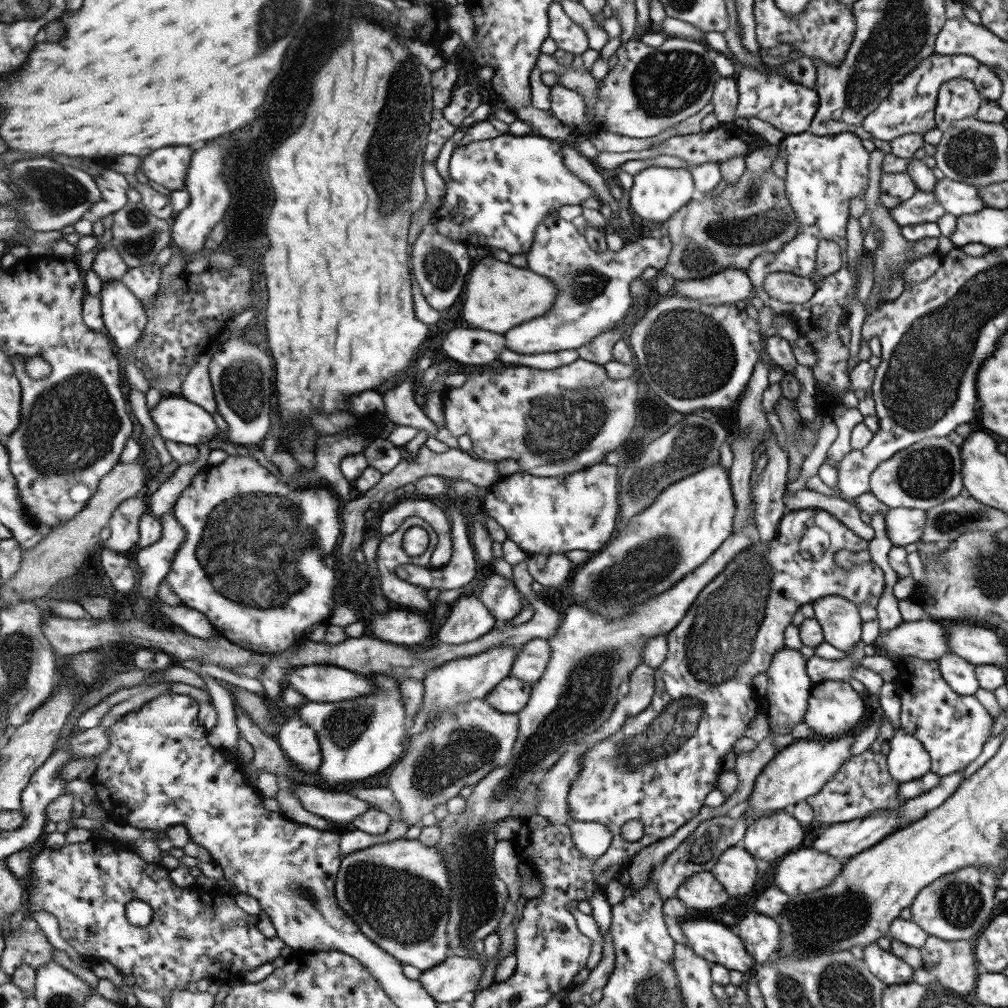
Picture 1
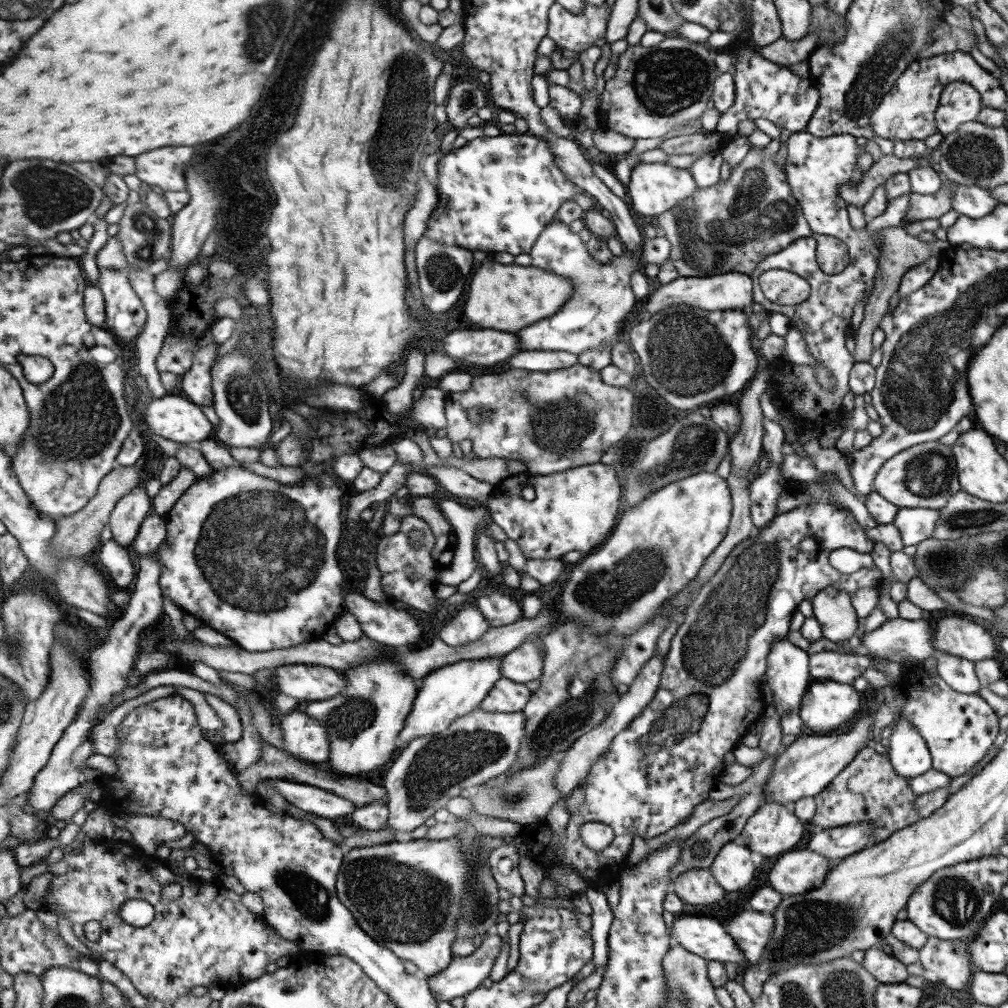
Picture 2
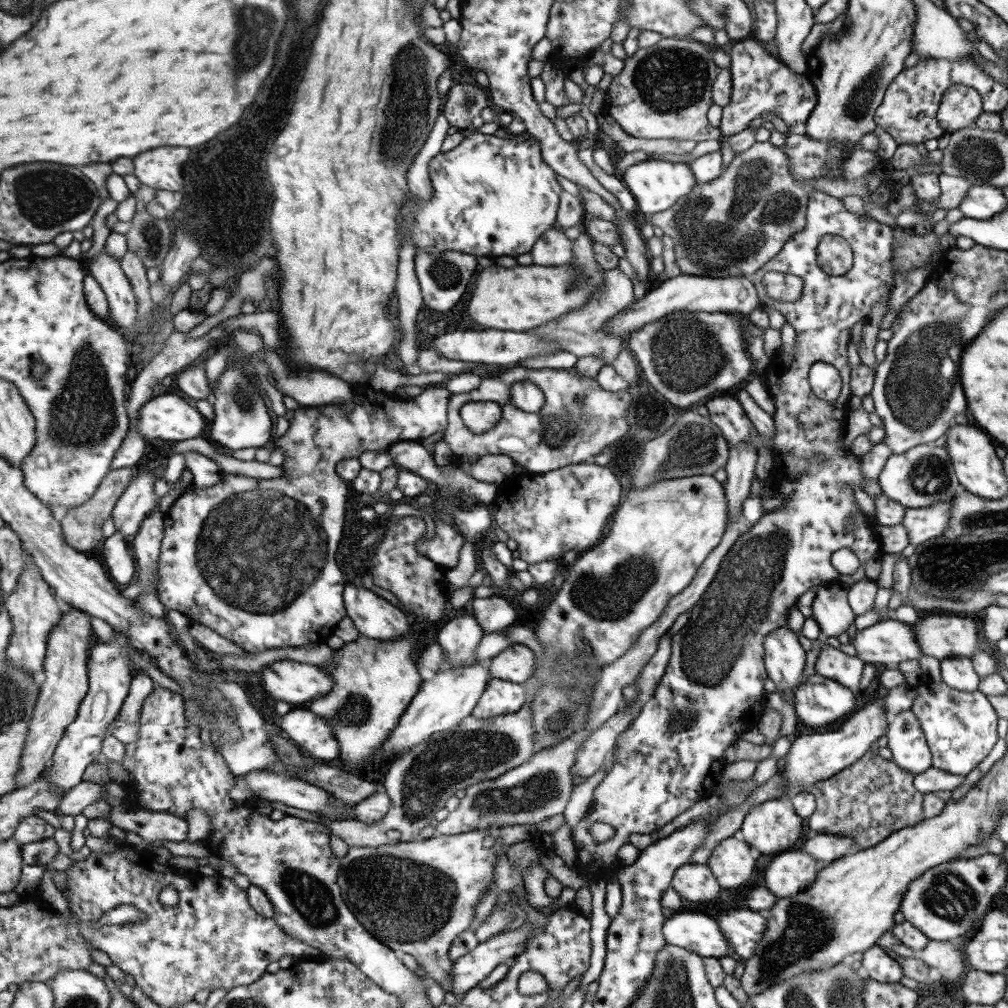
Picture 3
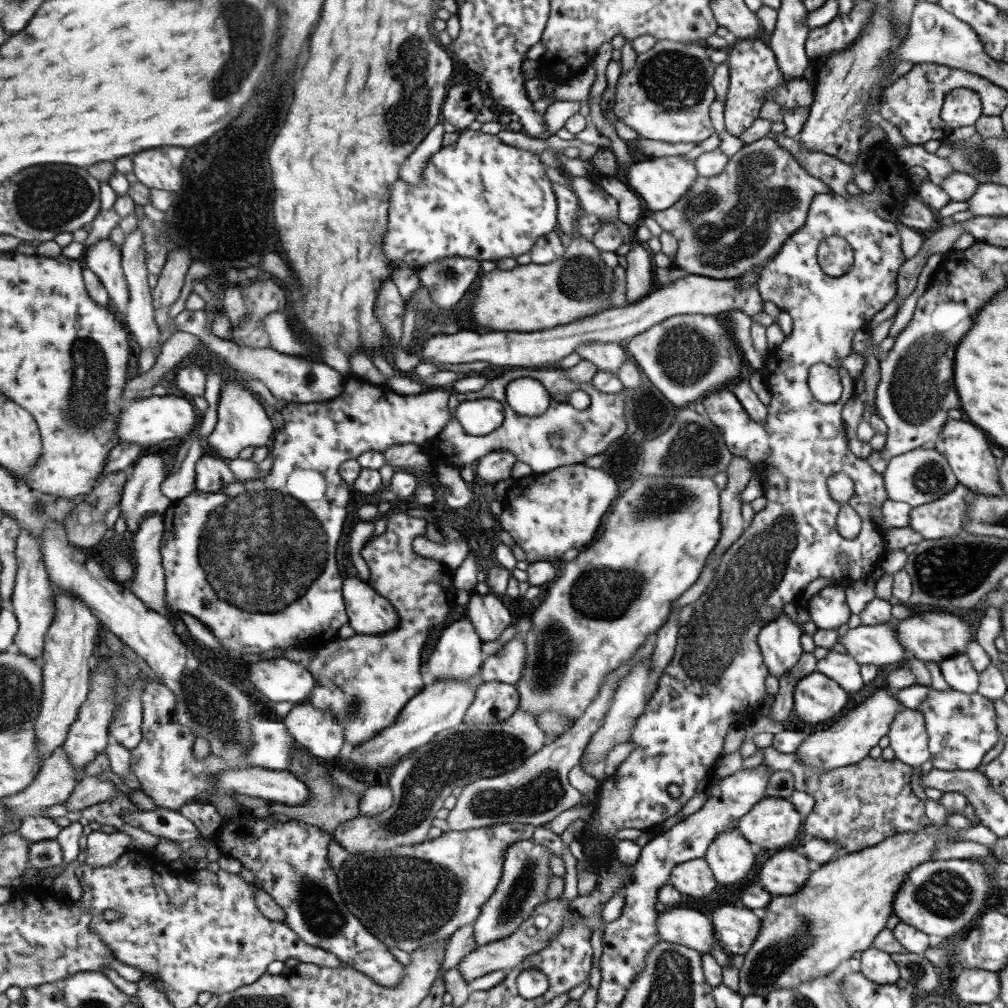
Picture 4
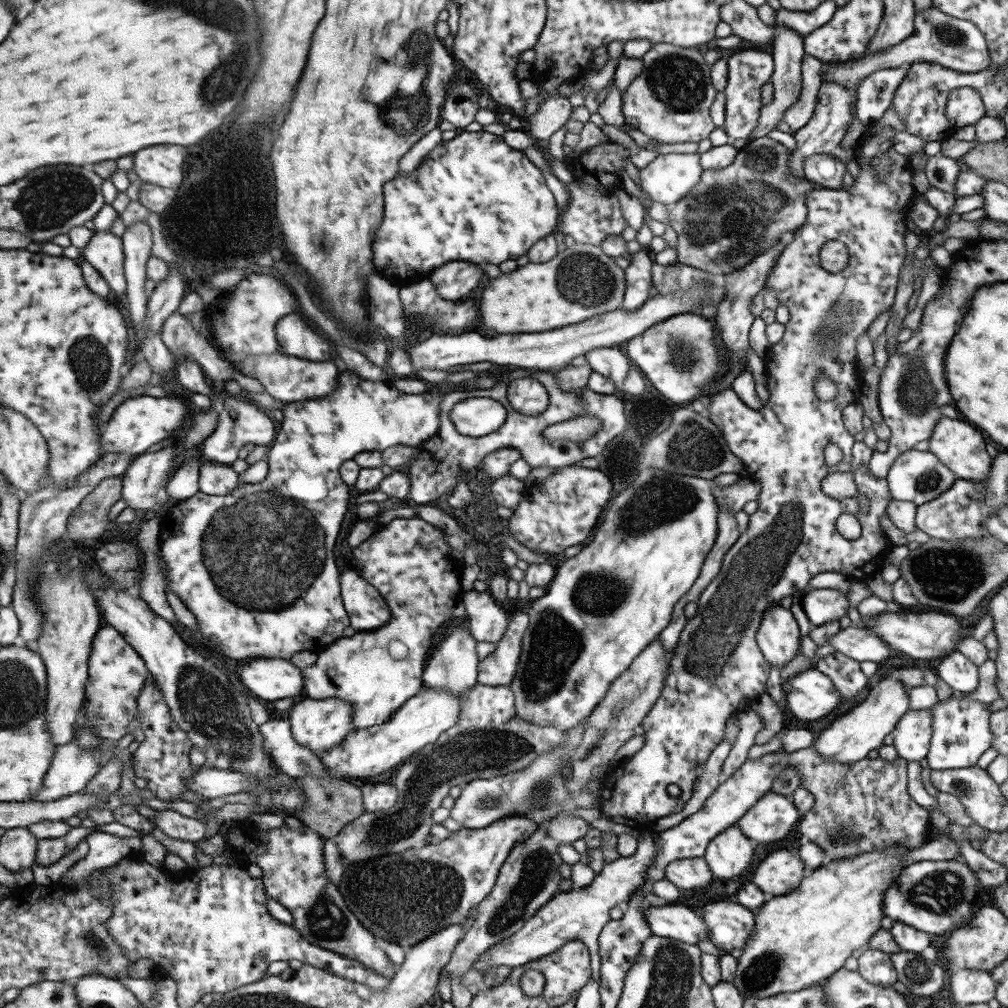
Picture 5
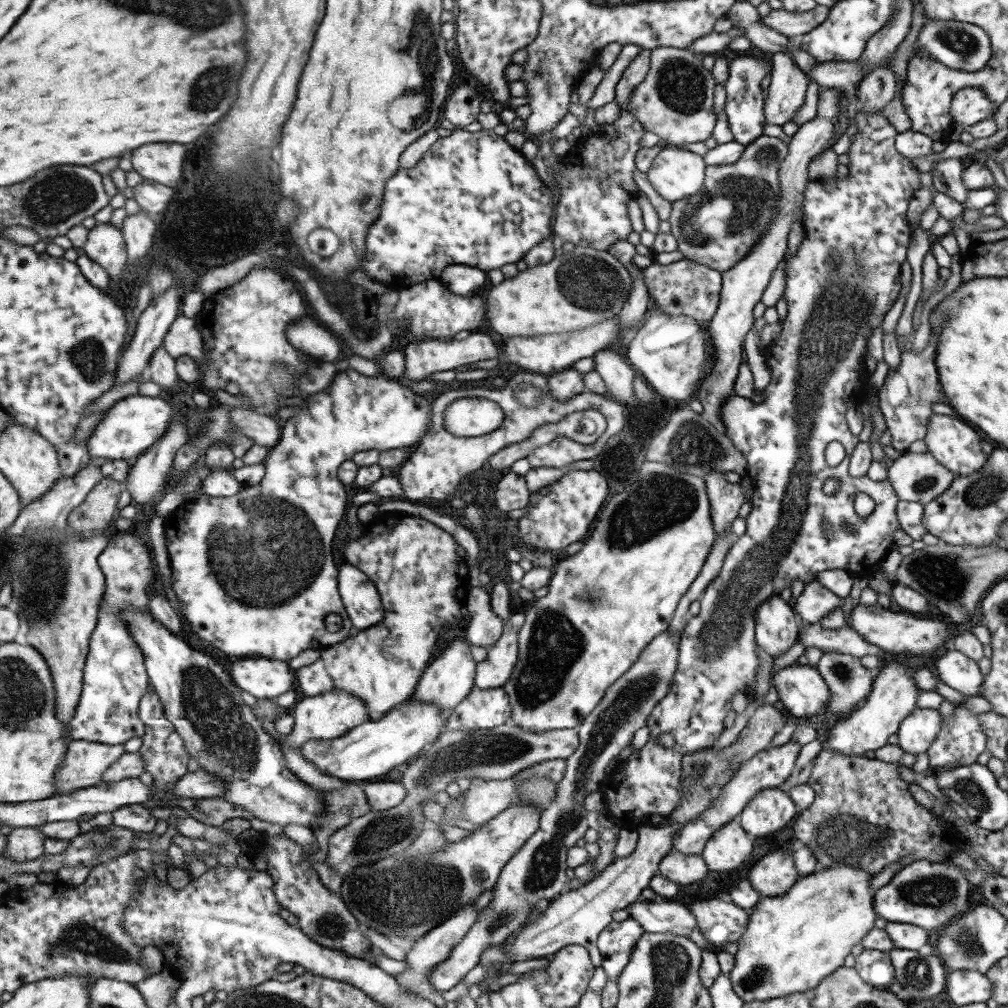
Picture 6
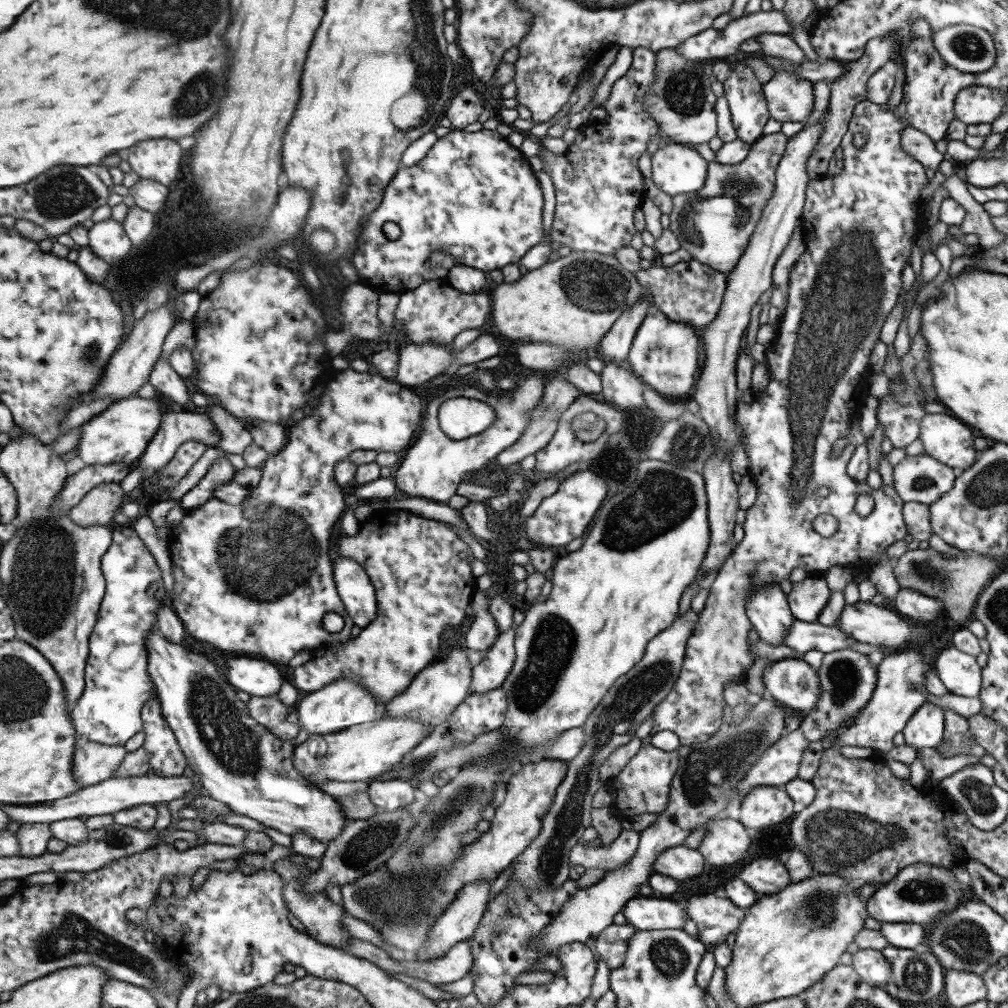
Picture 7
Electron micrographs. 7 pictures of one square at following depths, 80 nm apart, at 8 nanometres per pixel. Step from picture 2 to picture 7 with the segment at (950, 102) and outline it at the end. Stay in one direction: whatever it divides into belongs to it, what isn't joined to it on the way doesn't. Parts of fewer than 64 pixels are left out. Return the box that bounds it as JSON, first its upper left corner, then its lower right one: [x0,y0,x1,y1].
[952,86,1007,124]

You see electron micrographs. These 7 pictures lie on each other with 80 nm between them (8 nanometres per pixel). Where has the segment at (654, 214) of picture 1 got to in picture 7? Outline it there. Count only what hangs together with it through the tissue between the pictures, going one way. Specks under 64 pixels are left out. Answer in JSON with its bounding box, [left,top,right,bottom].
[650,142,706,197]

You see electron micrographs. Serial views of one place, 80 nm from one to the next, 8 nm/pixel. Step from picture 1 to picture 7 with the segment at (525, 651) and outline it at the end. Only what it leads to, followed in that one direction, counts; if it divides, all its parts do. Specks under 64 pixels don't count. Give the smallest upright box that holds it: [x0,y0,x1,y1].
[472,610,525,694]

